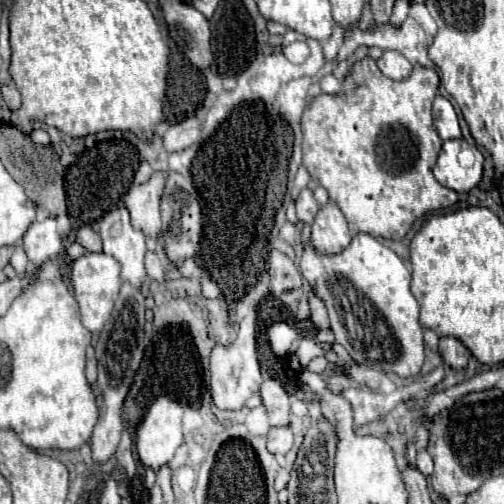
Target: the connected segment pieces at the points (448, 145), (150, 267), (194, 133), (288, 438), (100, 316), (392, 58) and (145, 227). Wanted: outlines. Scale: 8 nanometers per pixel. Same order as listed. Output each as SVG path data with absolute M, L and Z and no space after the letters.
M462 139L444 141L434 167L434 177L458 193L470 191L480 183L483 175L484 157L476 146Z
M156 251L146 253L146 271L148 271L150 279L164 281L164 265L162 265L162 259Z
M188 117L168 127L168 131L162 135L162 145L168 153L174 153L190 147L198 137L200 137L200 121L198 117Z
M272 427L268 433L268 449L272 453L288 453L294 435L286 435L286 427Z
M86 253L72 263L70 283L74 287L74 297L76 297L80 311L82 311L82 325L92 333L100 331L104 327L104 323L110 319L110 313L114 309L114 301L120 291L120 265L118 265L118 261L114 261L114 257L110 257L106 253Z
M384 51L376 63L378 69L390 79L404 79L412 71L412 63L398 51Z
M156 171L146 183L132 185L124 197L132 225L144 231L144 235L156 237L160 231L160 199L166 187L166 173L168 171Z

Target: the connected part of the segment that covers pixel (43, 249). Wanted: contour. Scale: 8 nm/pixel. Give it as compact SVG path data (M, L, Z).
M48 217L32 223L24 235L22 245L34 267L42 265L48 259L54 259L62 251L62 237L56 231L56 221Z

